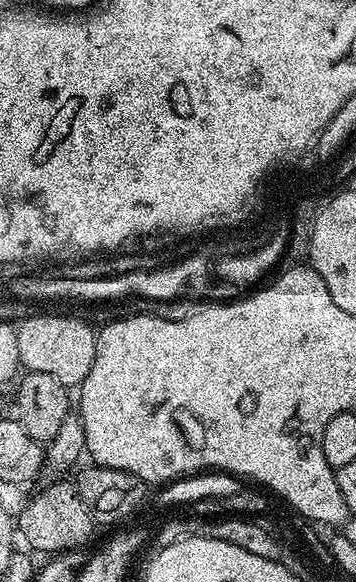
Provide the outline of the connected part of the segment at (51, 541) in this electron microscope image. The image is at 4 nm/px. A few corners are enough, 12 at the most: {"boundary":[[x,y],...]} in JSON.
{"boundary":[[50,484],[17,513],[38,552],[85,549],[94,532],[77,487]]}

